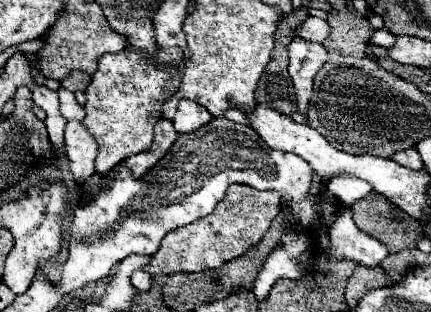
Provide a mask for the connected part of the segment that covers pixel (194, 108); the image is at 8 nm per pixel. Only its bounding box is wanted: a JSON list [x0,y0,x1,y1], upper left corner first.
[172,99,212,133]

